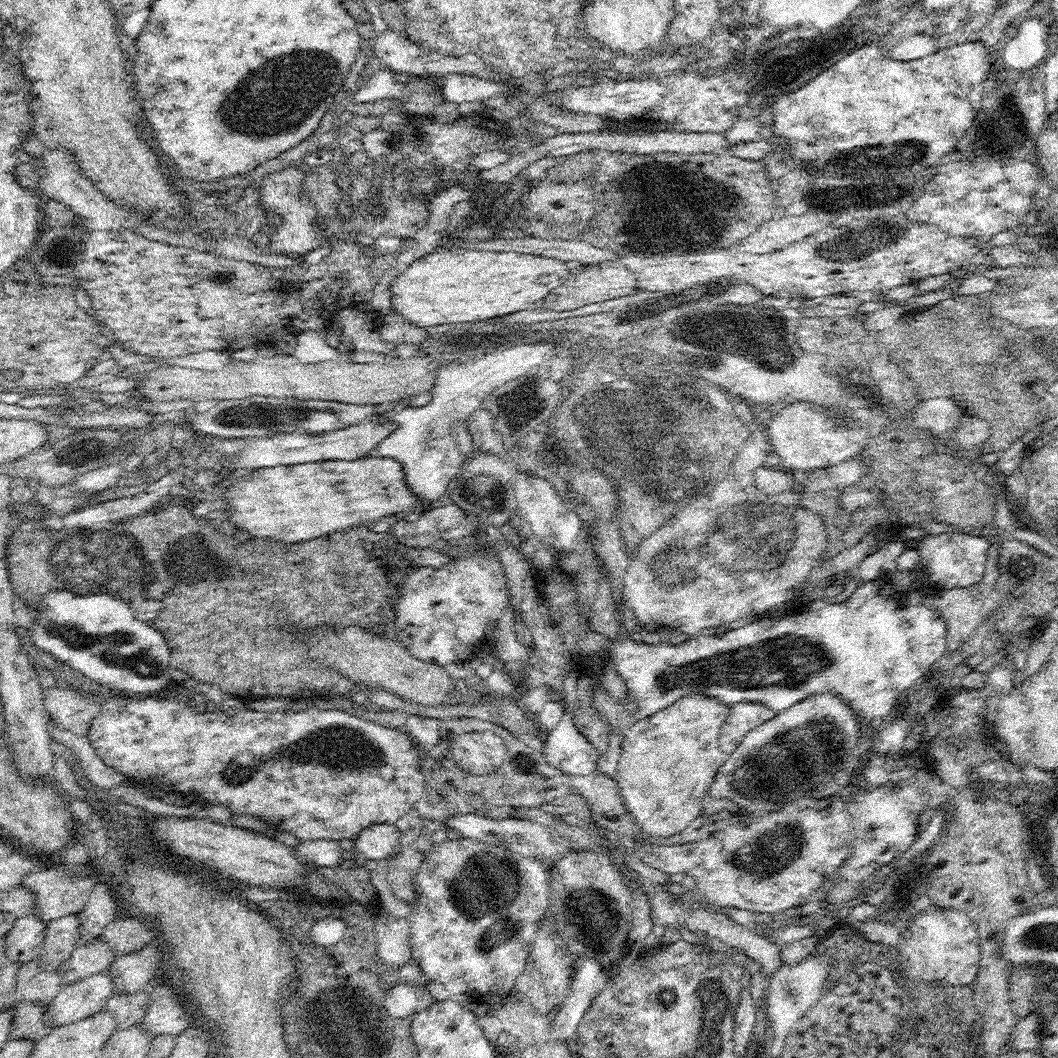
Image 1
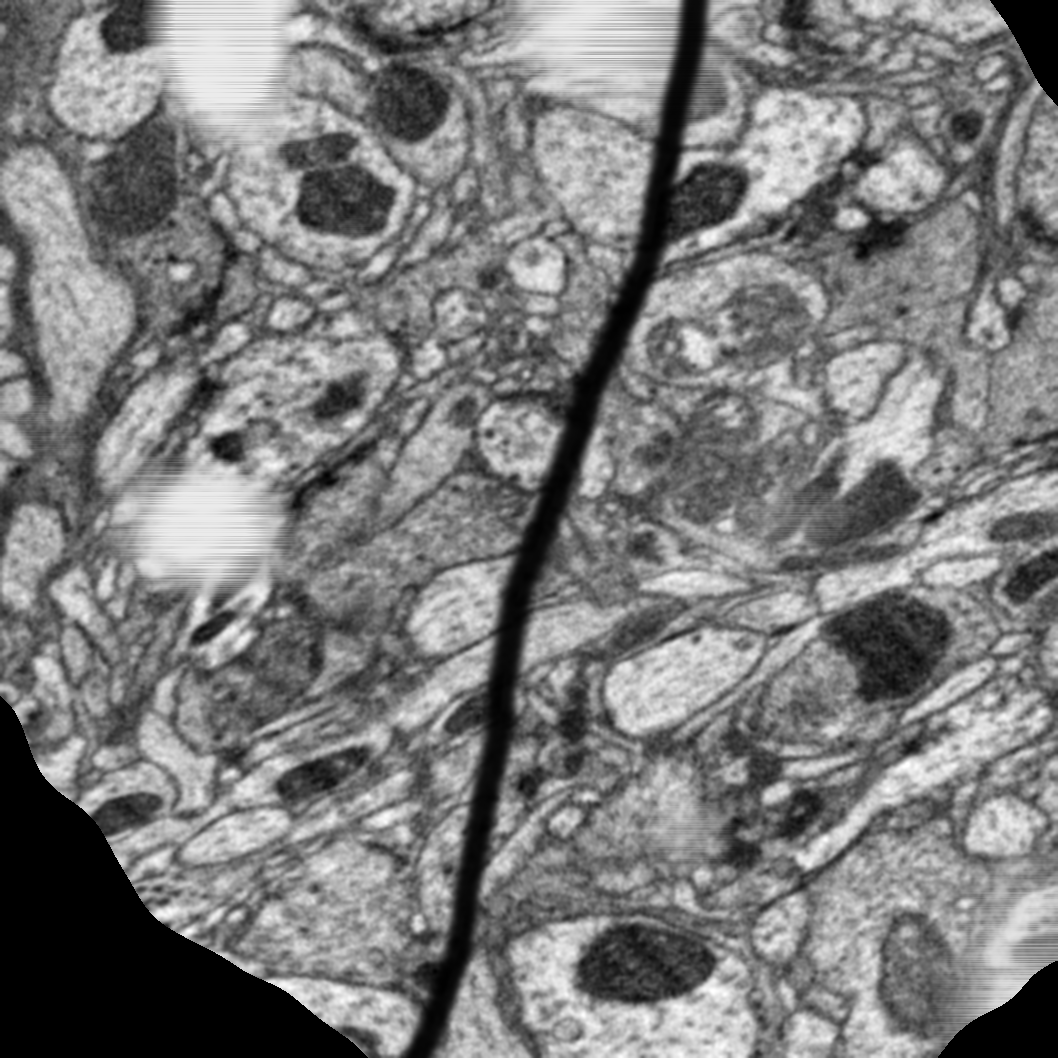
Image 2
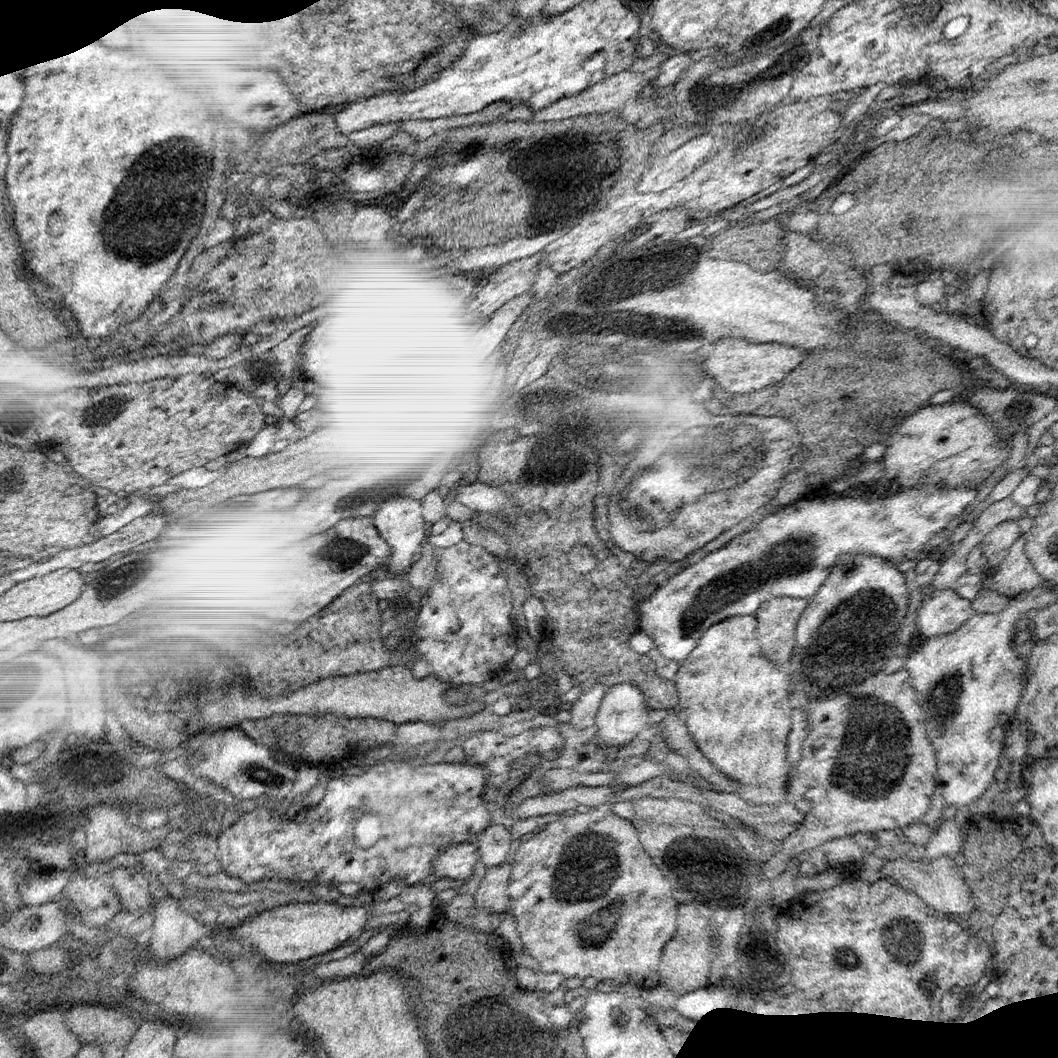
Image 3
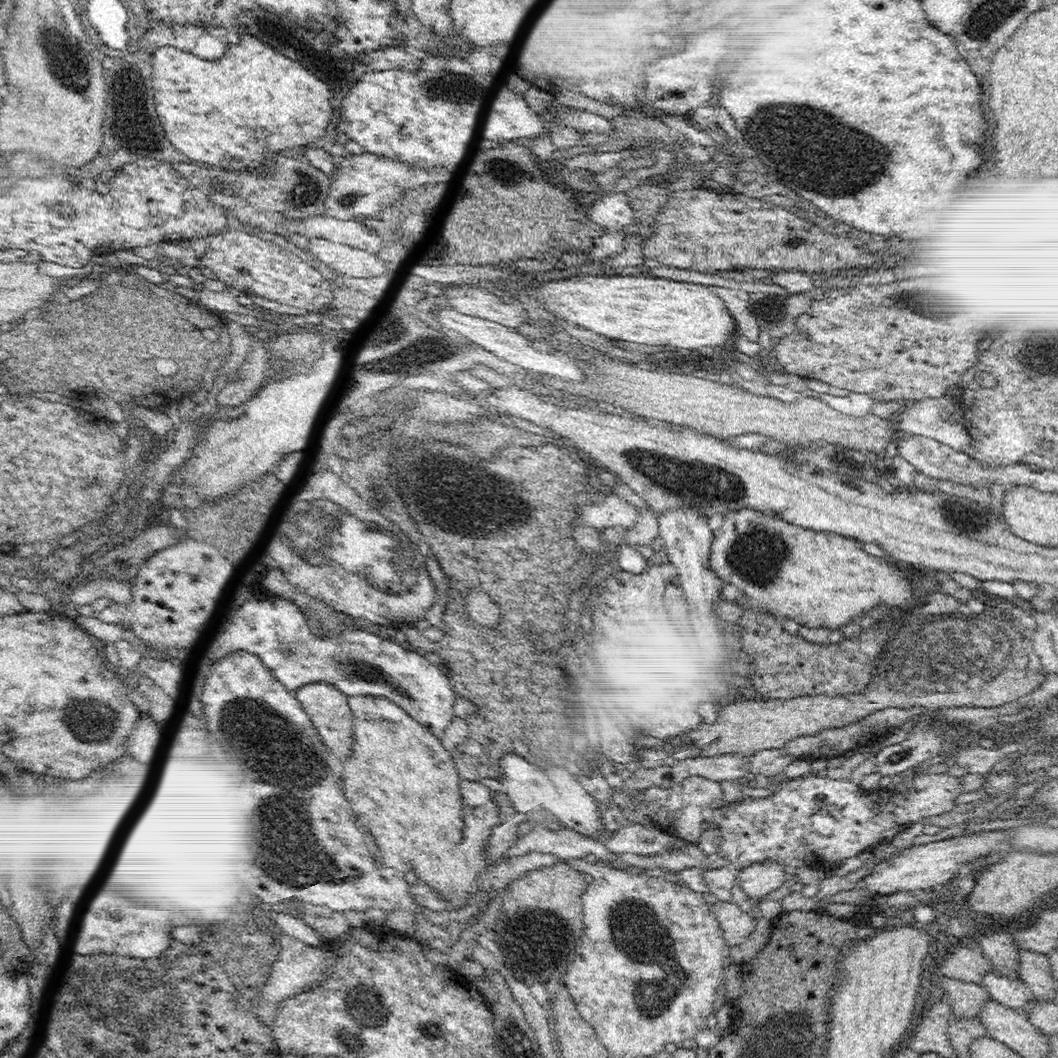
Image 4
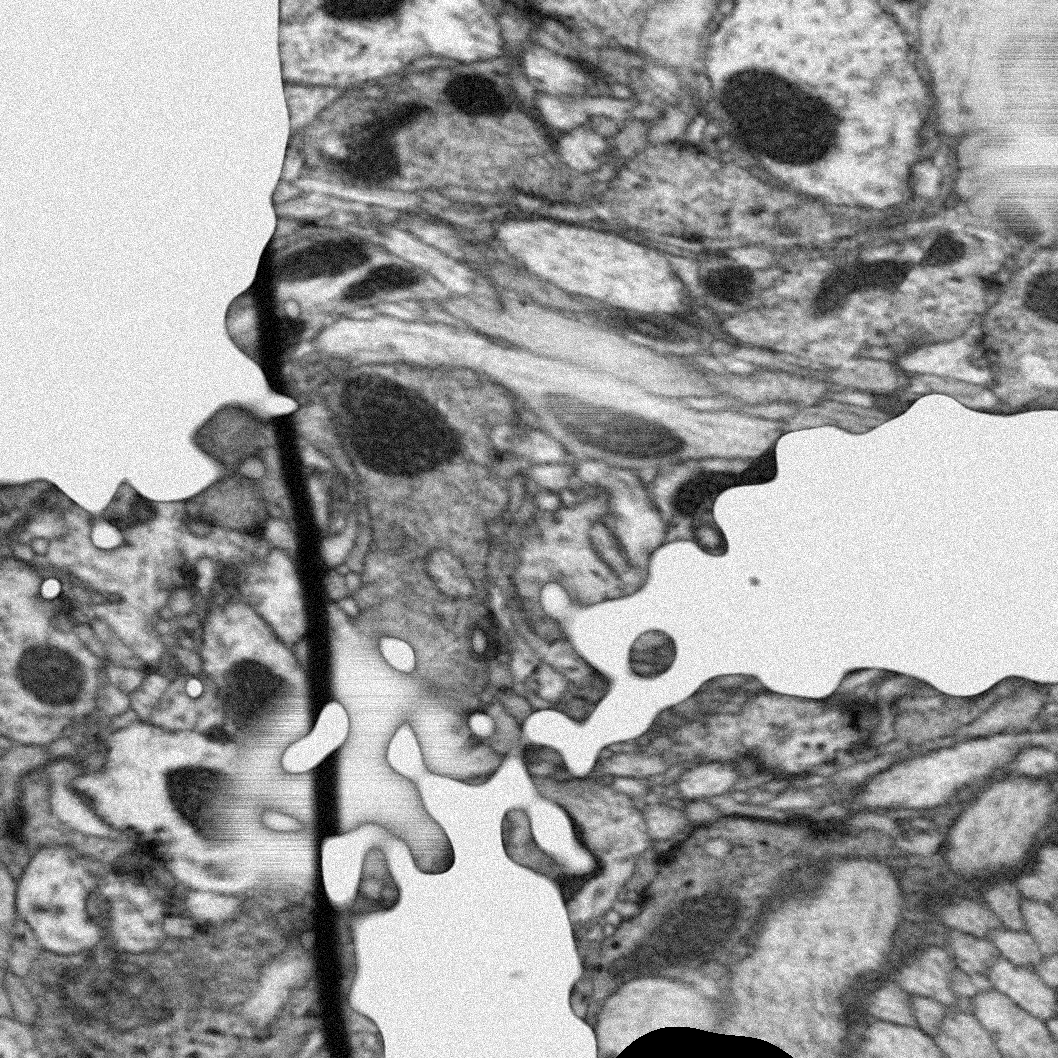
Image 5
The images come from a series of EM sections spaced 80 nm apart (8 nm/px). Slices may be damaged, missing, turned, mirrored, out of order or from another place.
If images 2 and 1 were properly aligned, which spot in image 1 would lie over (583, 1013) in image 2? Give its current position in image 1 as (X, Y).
(200, 94)

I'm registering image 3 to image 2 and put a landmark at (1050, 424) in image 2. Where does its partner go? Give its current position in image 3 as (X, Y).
(848, 183)

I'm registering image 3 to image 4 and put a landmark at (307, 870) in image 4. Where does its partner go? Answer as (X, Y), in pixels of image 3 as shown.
(865, 779)

